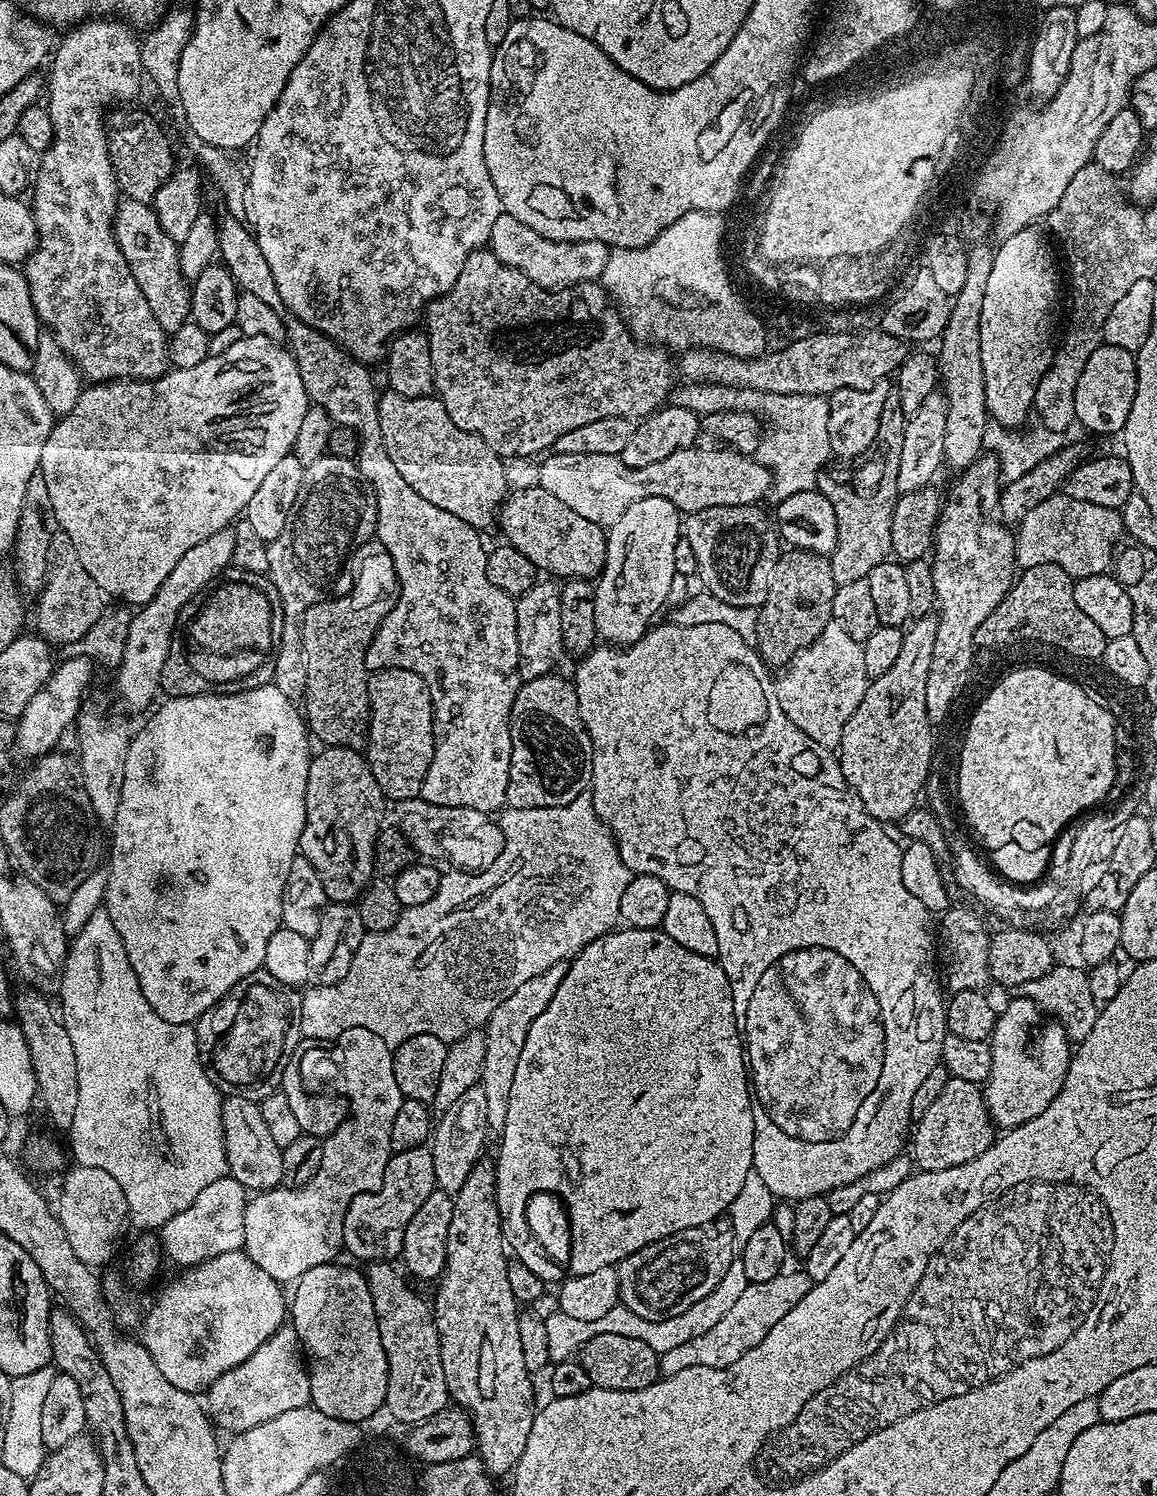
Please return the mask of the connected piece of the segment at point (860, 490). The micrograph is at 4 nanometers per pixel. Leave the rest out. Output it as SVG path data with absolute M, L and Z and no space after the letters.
M885 391L880 401L882 418L878 422L878 438L875 451L881 452L877 460L864 464L856 472L853 480L843 480L840 476L831 476L828 470L820 473L818 491L834 506L838 538L830 557L832 577L836 585L867 579L870 570L892 556L890 542L890 522L896 505L896 470L898 458L902 454L902 434L905 415L902 410L900 393Z

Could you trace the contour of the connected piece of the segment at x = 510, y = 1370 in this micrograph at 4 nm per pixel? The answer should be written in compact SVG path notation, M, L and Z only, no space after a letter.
M488 1158L480 1159L474 1166L474 1170L470 1170L470 1178L466 1178L462 1190L455 1193L454 1199L456 1202L454 1218L450 1218L450 1234L446 1238L446 1266L444 1267L444 1275L438 1281L440 1289L436 1292L436 1300L434 1299L434 1315L436 1317L438 1338L440 1339L442 1369L446 1378L446 1386L448 1387L451 1403L463 1408L472 1418L472 1427L476 1430L476 1448L478 1449L480 1461L484 1463L484 1469L488 1471L489 1476L499 1478L503 1472L505 1474L511 1473L515 1469L518 1458L522 1458L522 1450L526 1450L526 1438L530 1438L530 1426L534 1426L538 1403L536 1404L536 1392L532 1389L534 1376L526 1366L526 1358L522 1358L522 1342L518 1338L518 1322L522 1312L516 1303L513 1292L510 1290L510 1278L508 1277L510 1260L509 1257L504 1257L506 1241L504 1239L504 1231L500 1225L500 1211L496 1205L495 1163L491 1159L488 1160Z

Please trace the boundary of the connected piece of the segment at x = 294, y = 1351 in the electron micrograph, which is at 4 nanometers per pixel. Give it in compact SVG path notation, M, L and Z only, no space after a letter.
M281 1326L278 1331L246 1362L234 1366L213 1380L206 1389L206 1411L217 1429L225 1428L228 1434L244 1432L262 1426L271 1419L290 1410L309 1407L310 1378L304 1347L292 1326Z

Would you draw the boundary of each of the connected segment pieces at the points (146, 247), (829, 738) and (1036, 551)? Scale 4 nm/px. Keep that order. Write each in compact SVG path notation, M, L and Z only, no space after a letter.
M123 197L117 203L113 228L123 257L126 258L143 297L149 303L154 318L164 332L171 334L178 331L191 317L192 294L189 281L181 272L177 241L162 230L155 209L151 205L128 197Z
M829 622L814 643L794 654L791 662L784 665L774 683L786 718L802 734L814 738L818 746L839 749L842 730L846 730L846 722L858 710L870 683L866 665L862 663L862 644L850 638L842 625Z
M1055 494L1028 511L1018 525L1017 565L1021 569L1062 565L1076 580L1105 575L1114 562L1116 540L1124 535L1124 519L1120 517L1117 509L1094 506L1093 503L1081 502L1072 496Z

